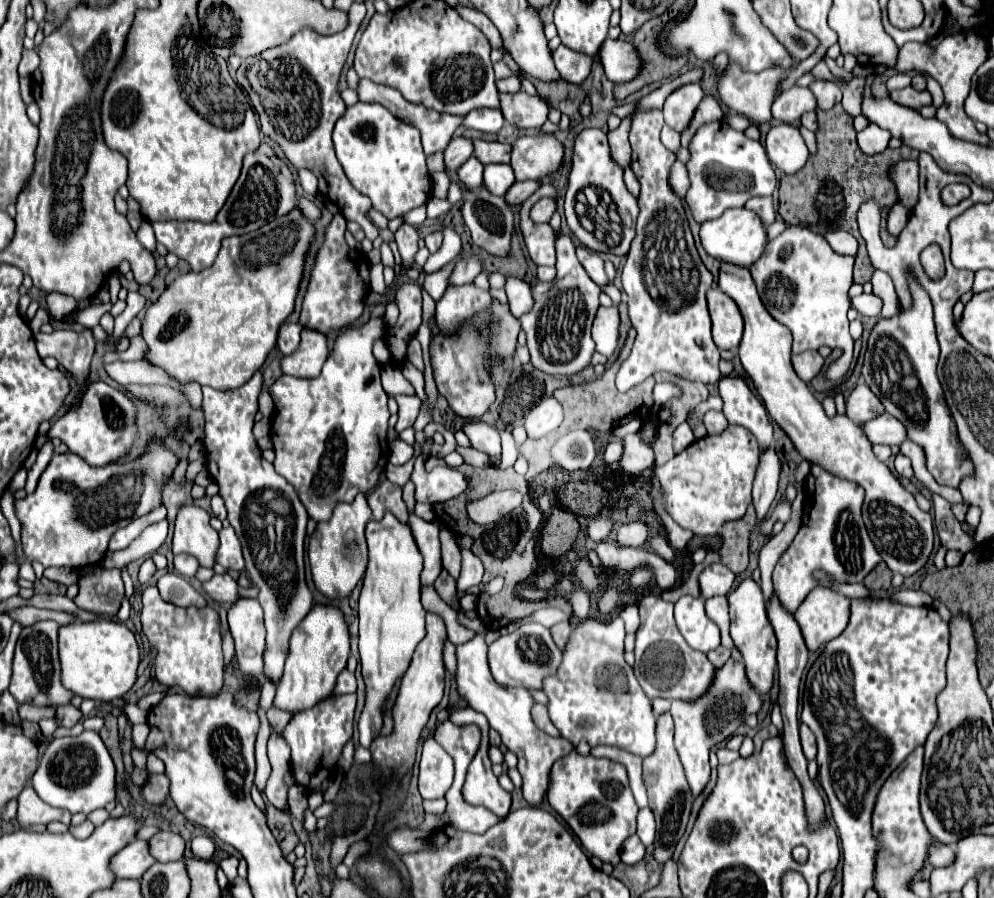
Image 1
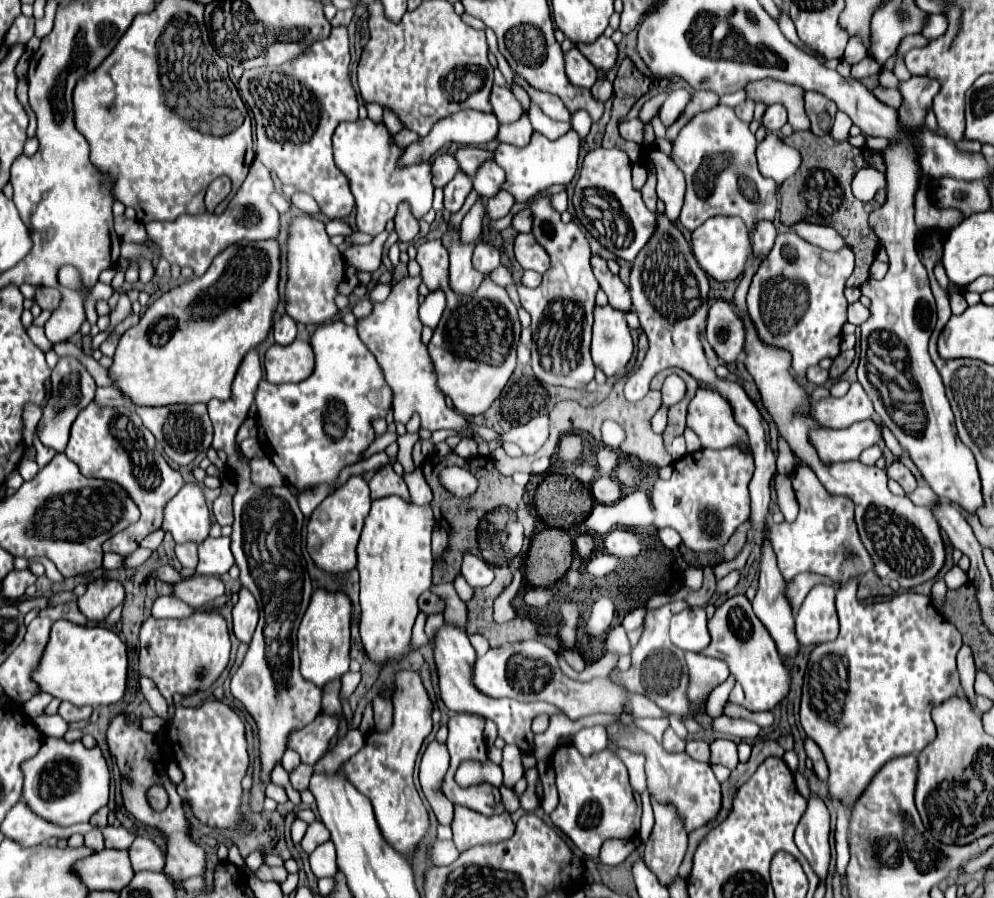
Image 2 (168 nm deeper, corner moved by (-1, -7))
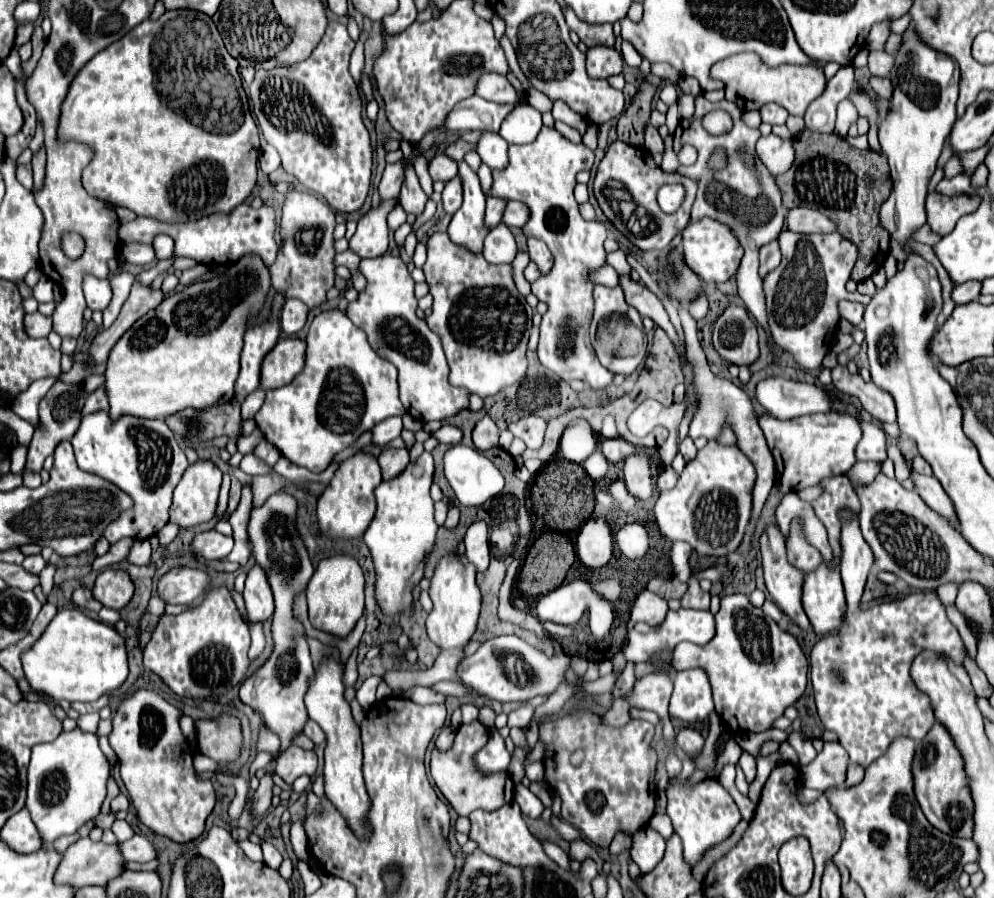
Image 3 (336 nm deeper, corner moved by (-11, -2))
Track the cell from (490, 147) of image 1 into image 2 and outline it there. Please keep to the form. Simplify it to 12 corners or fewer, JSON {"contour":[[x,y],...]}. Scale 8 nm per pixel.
{"contour":[[460,147],[454,153],[462,173],[472,177],[492,151]]}

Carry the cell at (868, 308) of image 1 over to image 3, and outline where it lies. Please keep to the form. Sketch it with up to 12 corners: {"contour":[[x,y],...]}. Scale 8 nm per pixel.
{"contour":[[842,300],[840,314],[854,326],[864,318],[864,304]]}

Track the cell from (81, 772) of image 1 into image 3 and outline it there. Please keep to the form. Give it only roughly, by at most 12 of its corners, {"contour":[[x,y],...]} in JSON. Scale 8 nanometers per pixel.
{"contour":[[80,728],[36,744],[26,808],[48,848],[100,814],[110,762]]}

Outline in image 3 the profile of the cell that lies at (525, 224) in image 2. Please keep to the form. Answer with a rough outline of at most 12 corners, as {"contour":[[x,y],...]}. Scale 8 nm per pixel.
{"contour":[[510,200],[502,222],[520,228],[528,222],[530,210],[524,202]]}

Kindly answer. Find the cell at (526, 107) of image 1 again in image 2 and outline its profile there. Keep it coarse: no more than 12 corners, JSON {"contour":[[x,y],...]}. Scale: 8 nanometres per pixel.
{"contour":[[494,85],[492,111],[500,123],[516,121],[522,107],[508,87]]}

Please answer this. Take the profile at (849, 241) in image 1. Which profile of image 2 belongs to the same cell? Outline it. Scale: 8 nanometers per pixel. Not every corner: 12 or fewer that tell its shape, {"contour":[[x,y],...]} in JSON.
{"contour":[[794,223],[804,241],[838,251],[844,239],[828,225]]}

